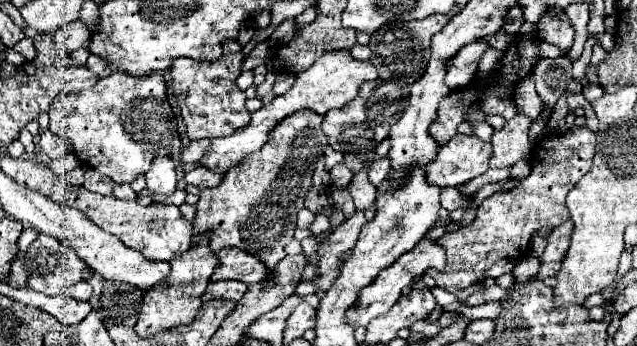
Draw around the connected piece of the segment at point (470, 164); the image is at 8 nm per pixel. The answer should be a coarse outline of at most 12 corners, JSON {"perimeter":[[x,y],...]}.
{"perimeter":[[457,133],[427,165],[427,181],[459,187],[489,169],[491,145]]}

